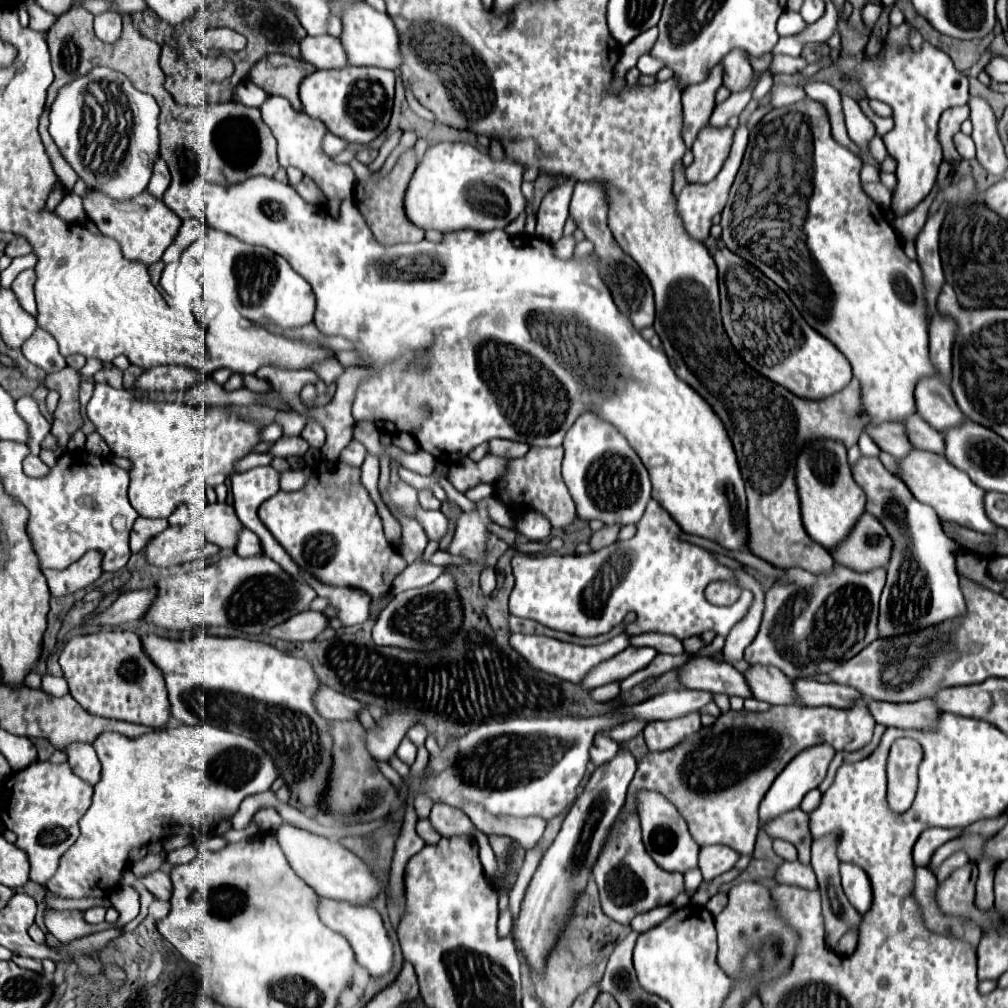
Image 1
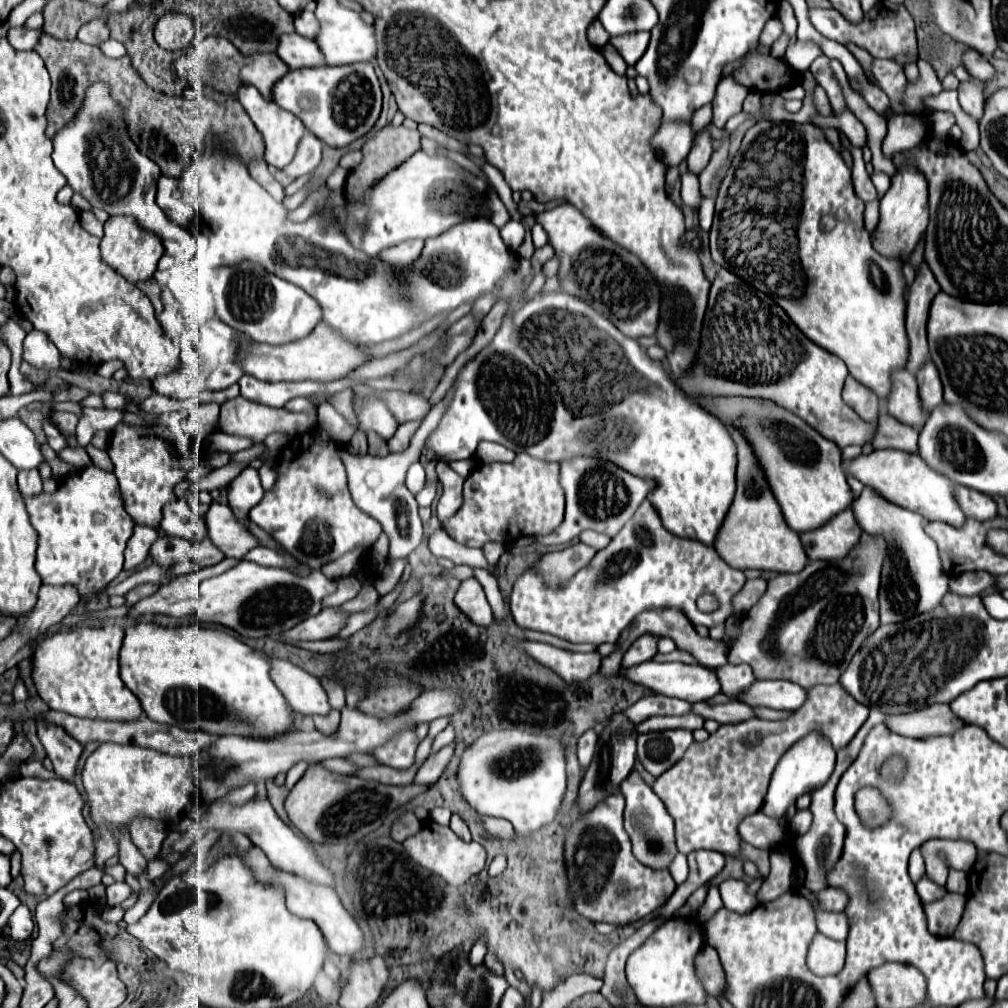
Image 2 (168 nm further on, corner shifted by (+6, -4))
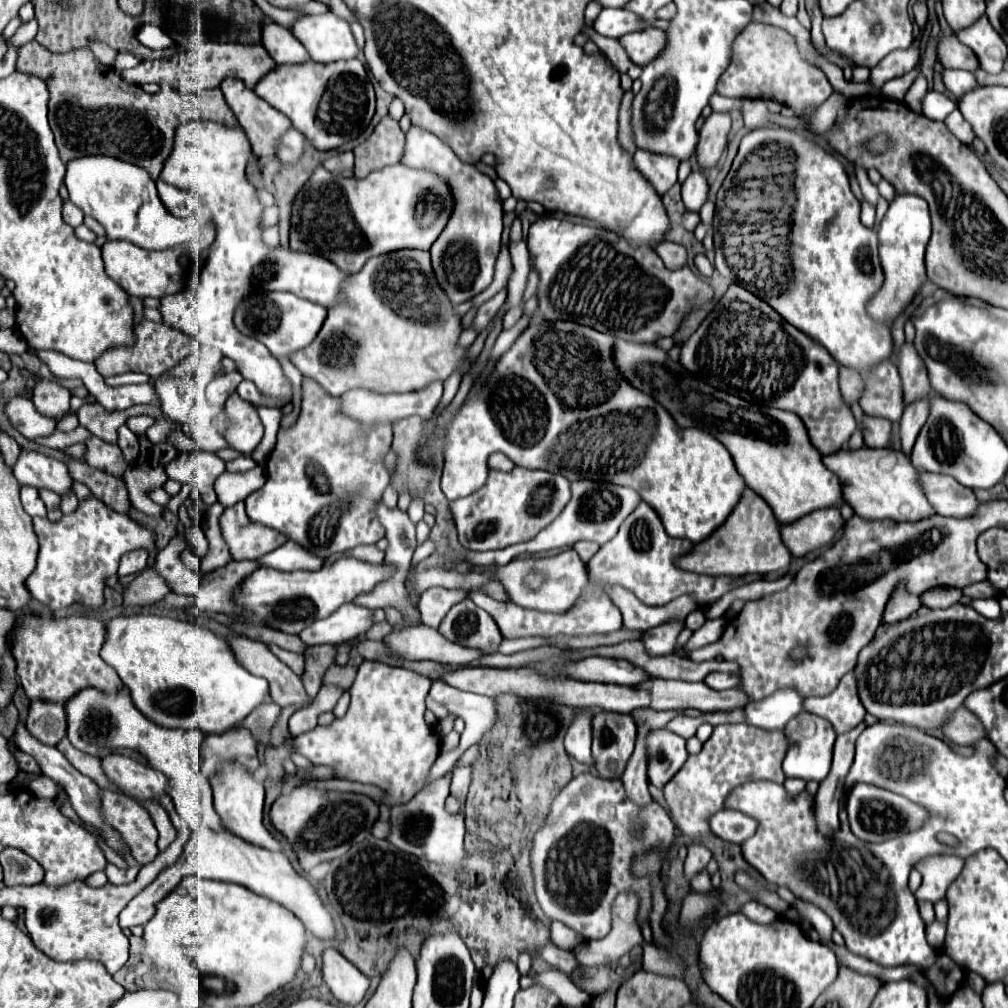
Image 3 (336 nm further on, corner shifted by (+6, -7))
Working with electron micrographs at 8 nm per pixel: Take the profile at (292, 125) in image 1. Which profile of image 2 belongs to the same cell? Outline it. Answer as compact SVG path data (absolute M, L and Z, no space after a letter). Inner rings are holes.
M247 84L245 88L239 88L239 90L235 92L235 96L237 96L237 100L241 102L241 106L245 108L245 112L249 114L249 118L253 120L255 128L259 130L259 134L263 136L263 144L265 144L263 156L265 156L265 162L271 164L271 166L275 166L275 168L285 168L285 166L293 160L295 150L297 150L297 144L299 144L301 136L305 134L303 122L301 122L297 116L293 116L291 112L279 108L275 102L265 100L265 98L257 92L257 88L253 88L253 86L249 86L249 84Z

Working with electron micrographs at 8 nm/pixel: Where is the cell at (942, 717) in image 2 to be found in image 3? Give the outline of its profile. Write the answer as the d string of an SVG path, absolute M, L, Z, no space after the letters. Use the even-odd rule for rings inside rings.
M965 707L953 711L953 715L941 725L941 733L957 745L973 745L975 741L985 737L985 729L981 727L981 721Z

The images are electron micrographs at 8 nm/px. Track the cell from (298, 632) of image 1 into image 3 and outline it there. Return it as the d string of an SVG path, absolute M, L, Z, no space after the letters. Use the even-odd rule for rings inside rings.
M345 603L329 617L319 619L309 627L305 627L299 633L299 637L305 645L323 645L323 643L339 645L359 635L365 635L371 625L373 621L369 609L353 603Z

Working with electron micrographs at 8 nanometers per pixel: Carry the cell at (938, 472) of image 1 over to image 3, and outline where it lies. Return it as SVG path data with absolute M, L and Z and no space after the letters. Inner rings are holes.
M841 449L835 455L823 457L823 463L841 479L843 499L857 515L865 519L893 519L893 521L919 521L937 515L933 505L925 499L919 483L919 471L911 465L903 451L895 449L869 449L857 451Z

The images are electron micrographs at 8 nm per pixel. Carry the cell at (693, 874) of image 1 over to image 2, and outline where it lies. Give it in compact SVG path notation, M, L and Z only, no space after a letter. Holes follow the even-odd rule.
M677 854L677 856L673 858L673 864L669 866L669 872L671 872L673 880L675 880L677 884L681 884L681 882L687 878L687 872L689 872L689 868L687 868L687 856L685 856L685 854Z

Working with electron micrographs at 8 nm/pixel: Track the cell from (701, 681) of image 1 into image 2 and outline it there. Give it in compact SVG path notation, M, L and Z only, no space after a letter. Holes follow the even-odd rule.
M649 660L649 662L643 662L643 664L635 664L633 668L621 668L619 674L627 680L633 680L635 684L643 684L645 688L649 686L653 692L657 694L663 694L663 696L675 696L675 698L681 698L681 700L687 700L691 704L695 702L703 702L715 694L721 692L721 686L719 686L719 680L715 676L713 670L705 668L705 666L689 666L689 664L681 664L681 662L669 662L669 664L659 664L655 660Z

